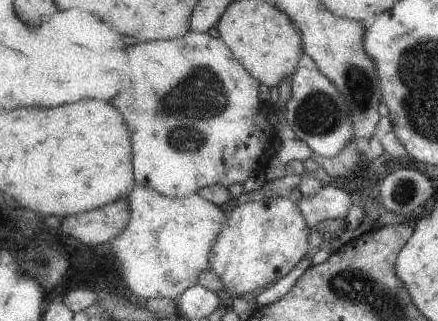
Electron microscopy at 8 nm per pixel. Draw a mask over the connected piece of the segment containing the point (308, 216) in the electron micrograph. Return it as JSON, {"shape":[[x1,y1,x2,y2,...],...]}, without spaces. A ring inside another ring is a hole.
{"shape":[[323,186,313,198,305,198,301,194,296,206,301,216,307,220,309,229,326,219,345,219,351,206,350,194,335,186]]}

